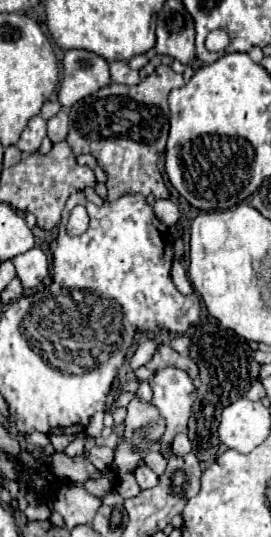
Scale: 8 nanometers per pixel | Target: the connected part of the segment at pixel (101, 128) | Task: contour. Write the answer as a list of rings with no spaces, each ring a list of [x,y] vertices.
[[[160,66],[158,72],[136,86],[108,84],[68,110],[66,142],[76,156],[92,154],[96,158],[98,166],[108,176],[108,200],[134,192],[152,192],[156,198],[168,198],[168,190],[158,172],[162,150],[158,142],[166,142],[168,138],[168,94],[184,84],[182,74],[176,74],[170,66]]]

